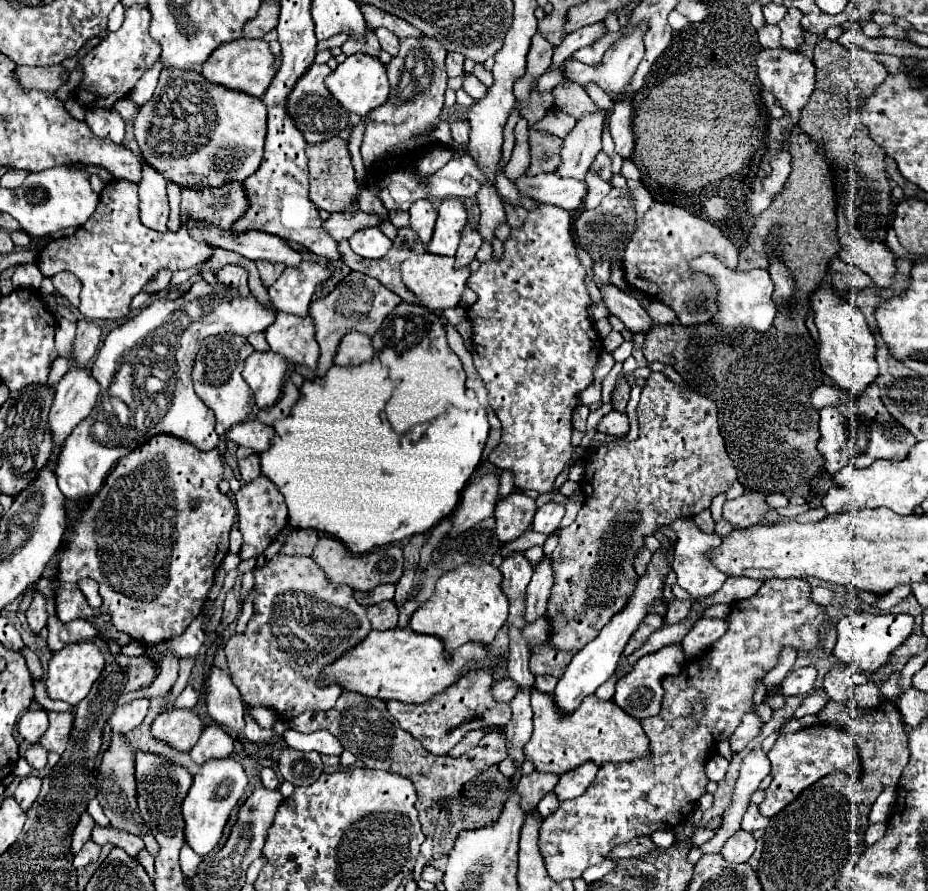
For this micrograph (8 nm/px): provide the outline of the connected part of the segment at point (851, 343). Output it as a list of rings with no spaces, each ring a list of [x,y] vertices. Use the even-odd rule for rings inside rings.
[[[819,287],[811,297],[811,309],[815,313],[815,325],[819,329],[819,363],[821,371],[833,381],[835,387],[849,391],[851,395],[861,395],[871,383],[875,383],[879,367],[875,361],[875,339],[863,313],[839,297],[831,287]]]

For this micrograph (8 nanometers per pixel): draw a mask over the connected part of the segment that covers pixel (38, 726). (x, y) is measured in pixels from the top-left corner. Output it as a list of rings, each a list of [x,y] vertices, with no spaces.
[[[29,709],[23,713],[23,717],[19,719],[19,725],[17,725],[21,737],[29,743],[37,743],[45,731],[47,731],[47,711],[45,709]]]

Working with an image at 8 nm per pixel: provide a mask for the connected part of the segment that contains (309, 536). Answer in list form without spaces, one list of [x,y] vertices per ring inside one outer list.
[[[293,529],[287,535],[287,541],[283,543],[279,553],[285,553],[285,555],[311,555],[317,541],[319,541],[319,535],[317,535],[315,529]]]

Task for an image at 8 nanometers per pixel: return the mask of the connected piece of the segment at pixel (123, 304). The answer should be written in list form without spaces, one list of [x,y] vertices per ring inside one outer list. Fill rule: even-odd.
[[[109,181],[101,191],[95,215],[71,237],[49,241],[37,255],[37,267],[43,277],[59,271],[75,273],[83,285],[79,311],[89,319],[121,319],[129,315],[131,299],[163,267],[171,271],[187,269],[207,261],[213,247],[197,243],[181,227],[177,233],[157,233],[139,221],[137,185],[129,181]]]

